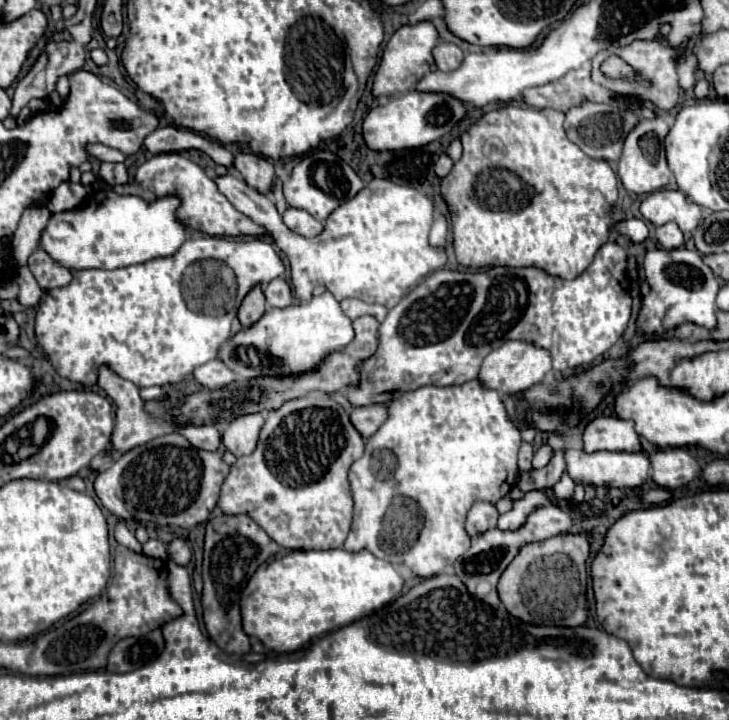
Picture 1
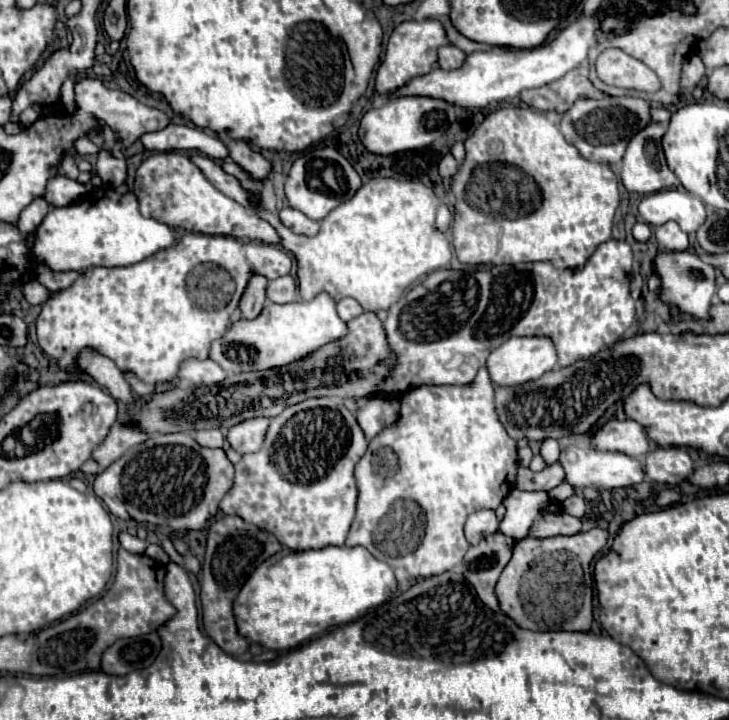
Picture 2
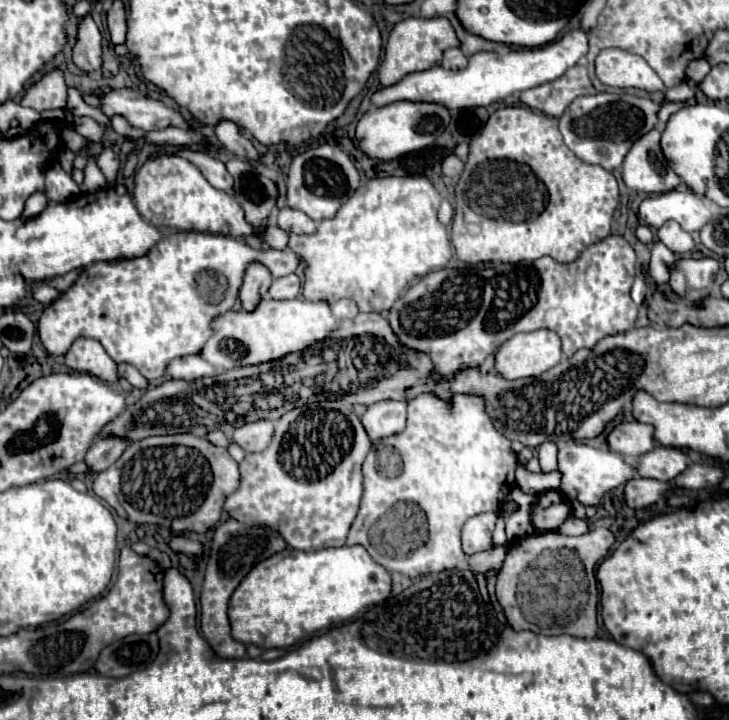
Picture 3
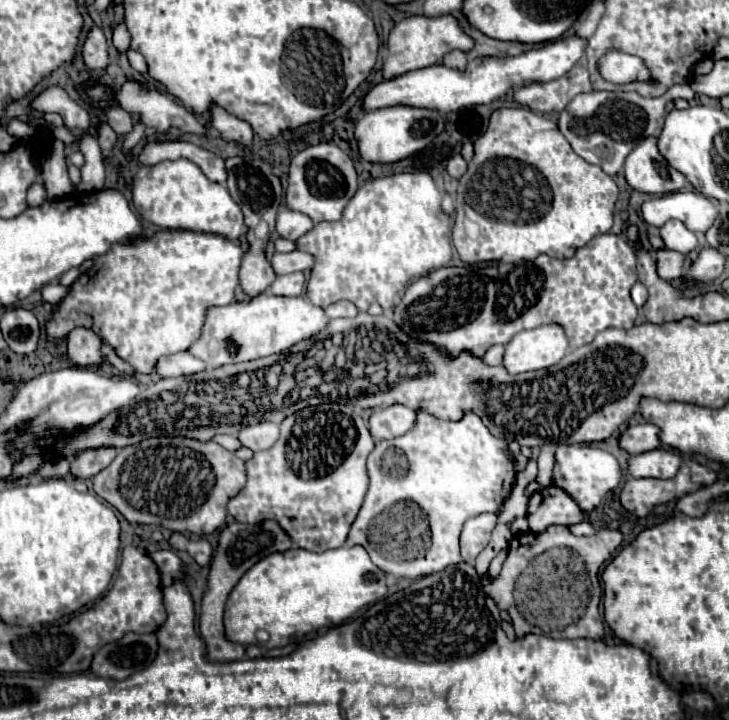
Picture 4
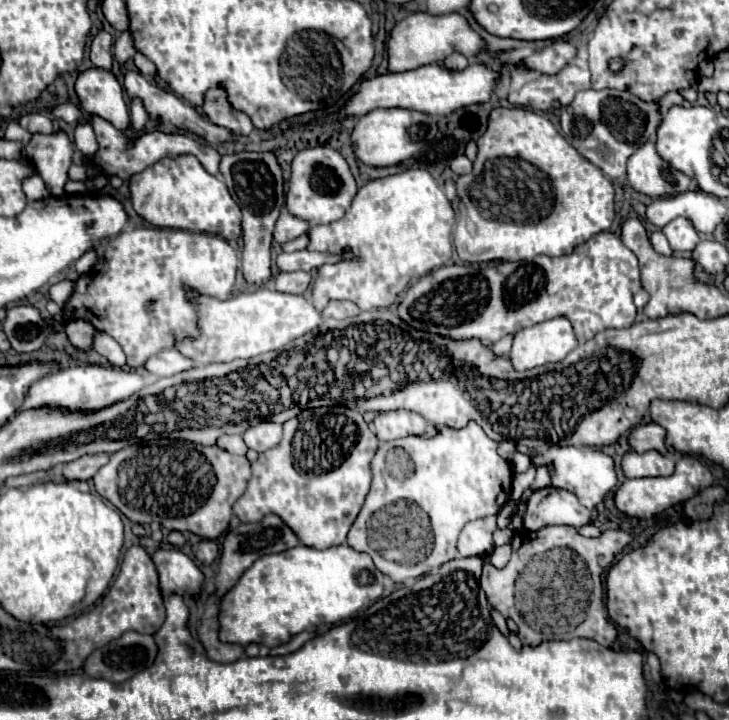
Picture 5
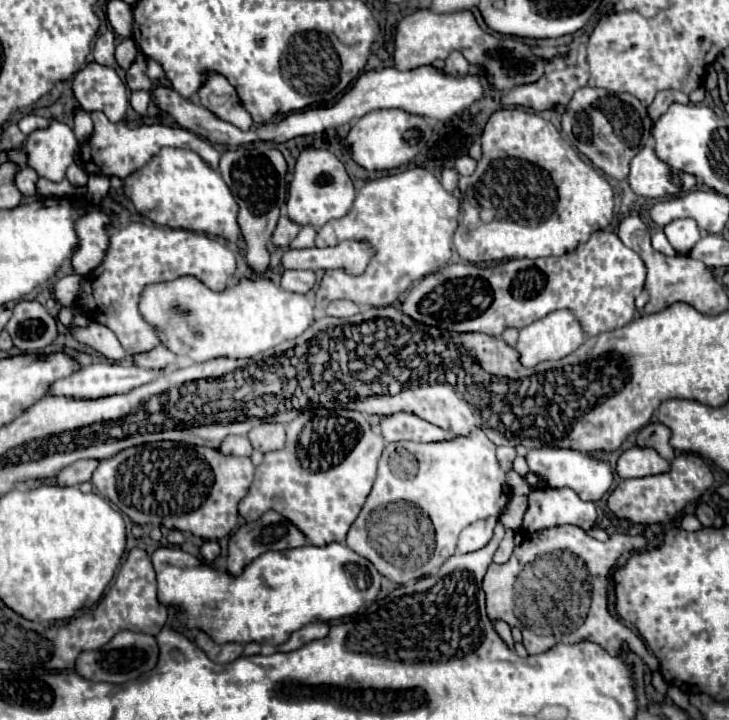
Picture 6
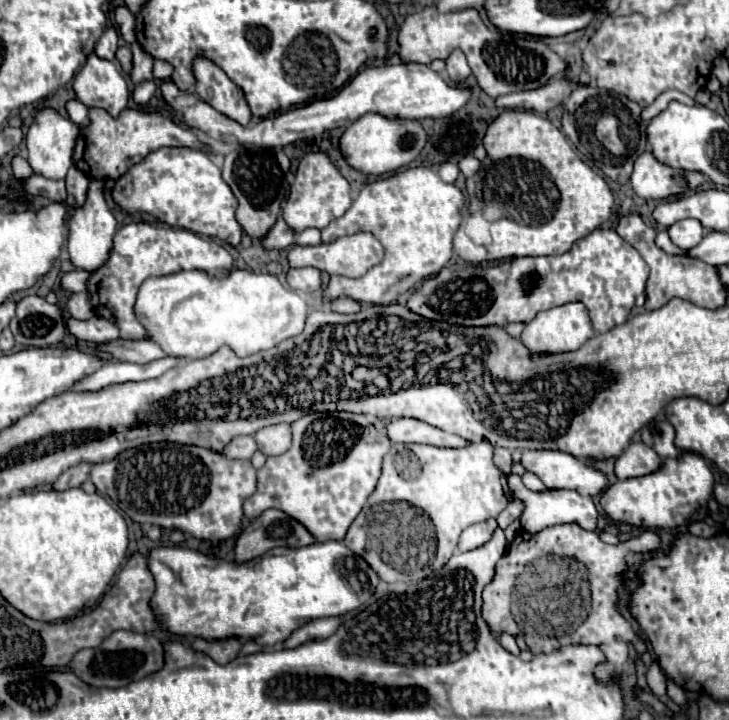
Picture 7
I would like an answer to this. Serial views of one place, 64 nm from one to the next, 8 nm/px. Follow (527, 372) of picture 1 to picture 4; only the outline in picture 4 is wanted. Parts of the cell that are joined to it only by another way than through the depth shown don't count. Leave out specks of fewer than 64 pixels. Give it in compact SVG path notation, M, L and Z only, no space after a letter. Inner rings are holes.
M538 326L516 334L504 350L502 366L508 374L544 370L558 364L568 352L568 340L560 326Z

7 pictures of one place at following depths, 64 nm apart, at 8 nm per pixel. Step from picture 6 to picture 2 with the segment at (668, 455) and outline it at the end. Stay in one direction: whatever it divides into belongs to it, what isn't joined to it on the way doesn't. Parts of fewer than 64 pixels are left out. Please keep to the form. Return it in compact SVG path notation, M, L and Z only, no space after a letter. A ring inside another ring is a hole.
M608 420L590 434L590 446L596 450L622 452L634 458L640 458L650 450L644 428L634 420Z

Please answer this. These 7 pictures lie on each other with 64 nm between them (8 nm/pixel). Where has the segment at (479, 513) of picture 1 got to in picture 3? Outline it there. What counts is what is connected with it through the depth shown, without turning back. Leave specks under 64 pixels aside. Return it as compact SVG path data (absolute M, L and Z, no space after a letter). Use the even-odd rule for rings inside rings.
M484 512L484 514L472 516L462 528L464 552L474 554L476 550L484 550L484 546L490 546L494 524L496 524L494 512Z

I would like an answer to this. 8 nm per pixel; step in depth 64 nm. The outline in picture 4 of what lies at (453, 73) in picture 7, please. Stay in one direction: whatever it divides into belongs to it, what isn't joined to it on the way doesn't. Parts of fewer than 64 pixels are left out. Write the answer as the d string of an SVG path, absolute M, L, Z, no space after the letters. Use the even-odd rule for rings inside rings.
M452 50L444 56L444 66L448 68L456 68L456 70L464 70L466 68L466 54L462 50Z

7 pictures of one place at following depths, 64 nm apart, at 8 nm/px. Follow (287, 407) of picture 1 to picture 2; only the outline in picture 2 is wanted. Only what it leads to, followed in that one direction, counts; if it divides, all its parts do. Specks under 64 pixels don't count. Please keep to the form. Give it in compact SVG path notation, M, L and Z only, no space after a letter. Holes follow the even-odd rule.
M306 398L304 402L298 402L294 406L286 406L278 416L270 418L270 426L264 438L262 448L256 454L246 454L242 456L242 460L234 466L234 480L232 480L232 488L226 492L226 496L220 502L220 510L224 514L236 514L240 518L244 518L246 522L252 522L256 526L260 526L262 530L274 534L278 538L280 544L284 544L290 550L318 550L318 548L326 548L326 546L344 546L344 540L348 536L350 524L354 520L354 512L356 512L356 482L354 482L354 464L364 456L368 448L366 436L360 430L354 414L338 400L338 398Z

